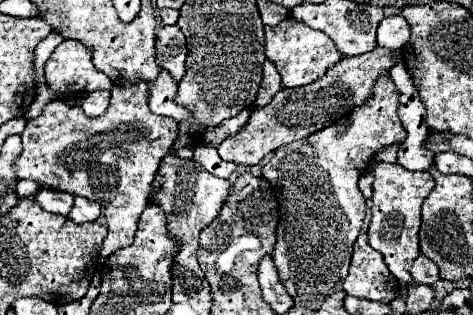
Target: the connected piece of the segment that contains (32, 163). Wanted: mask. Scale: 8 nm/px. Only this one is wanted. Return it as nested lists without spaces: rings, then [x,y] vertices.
[[[146,81],[114,87],[110,107],[96,119],[88,119],[82,107],[52,101],[40,117],[28,121],[22,133],[24,151],[16,161],[16,175],[20,179],[42,183],[44,189],[86,197],[100,203],[104,213],[108,213],[108,235],[100,251],[102,259],[134,241],[138,219],[148,205],[150,183],[160,159],[170,153],[178,133],[174,119],[154,115],[148,109],[146,91]]]

